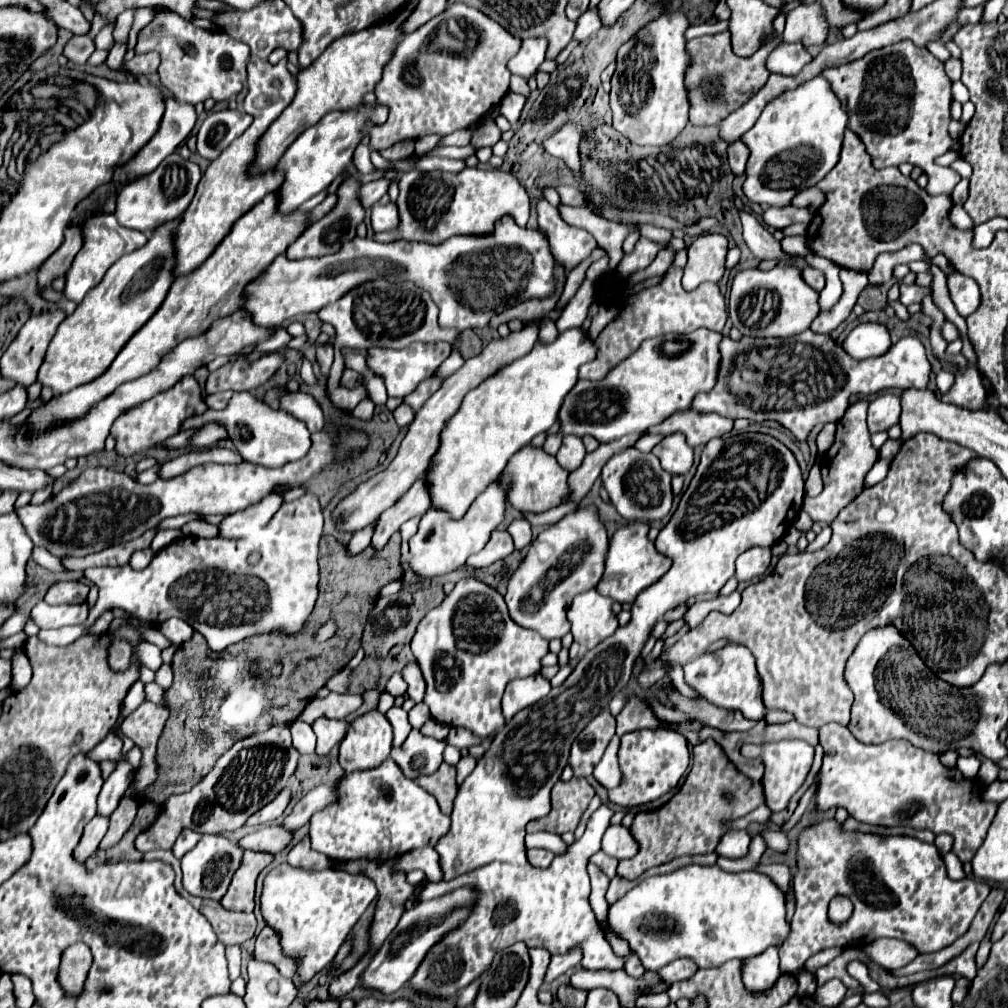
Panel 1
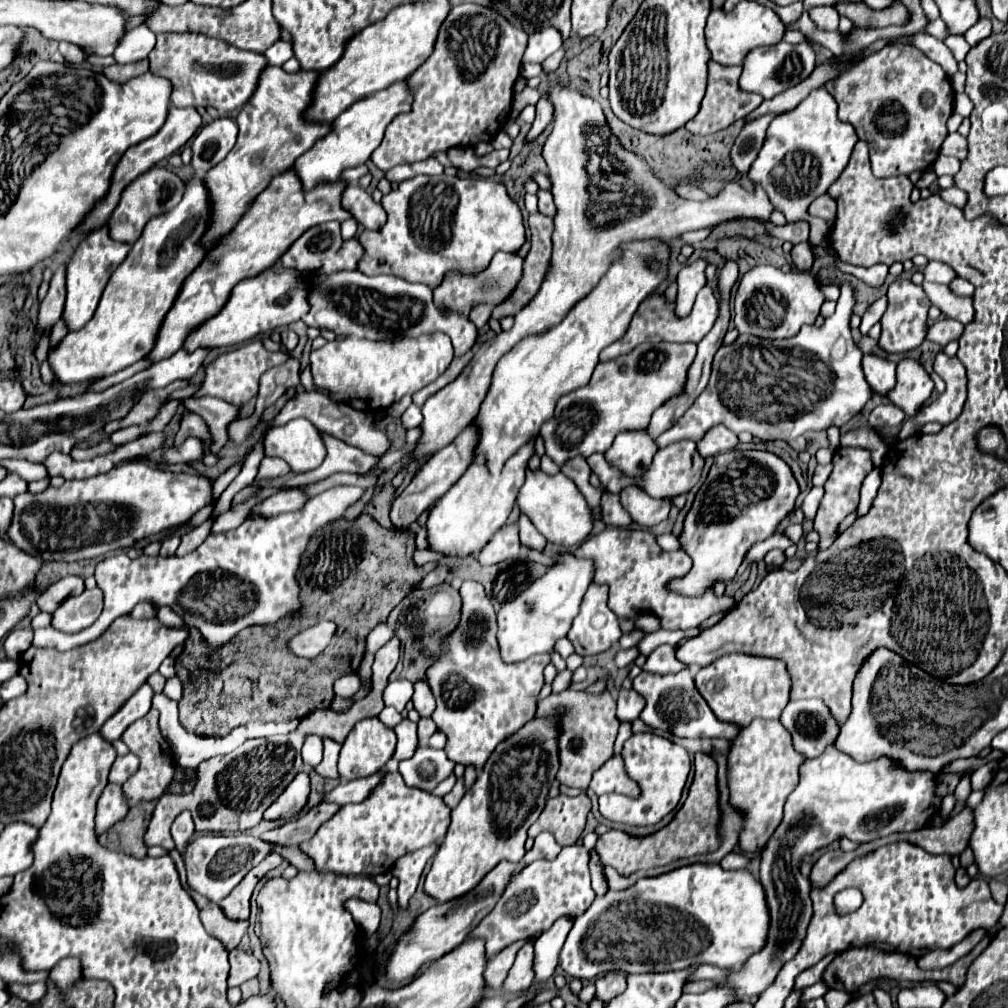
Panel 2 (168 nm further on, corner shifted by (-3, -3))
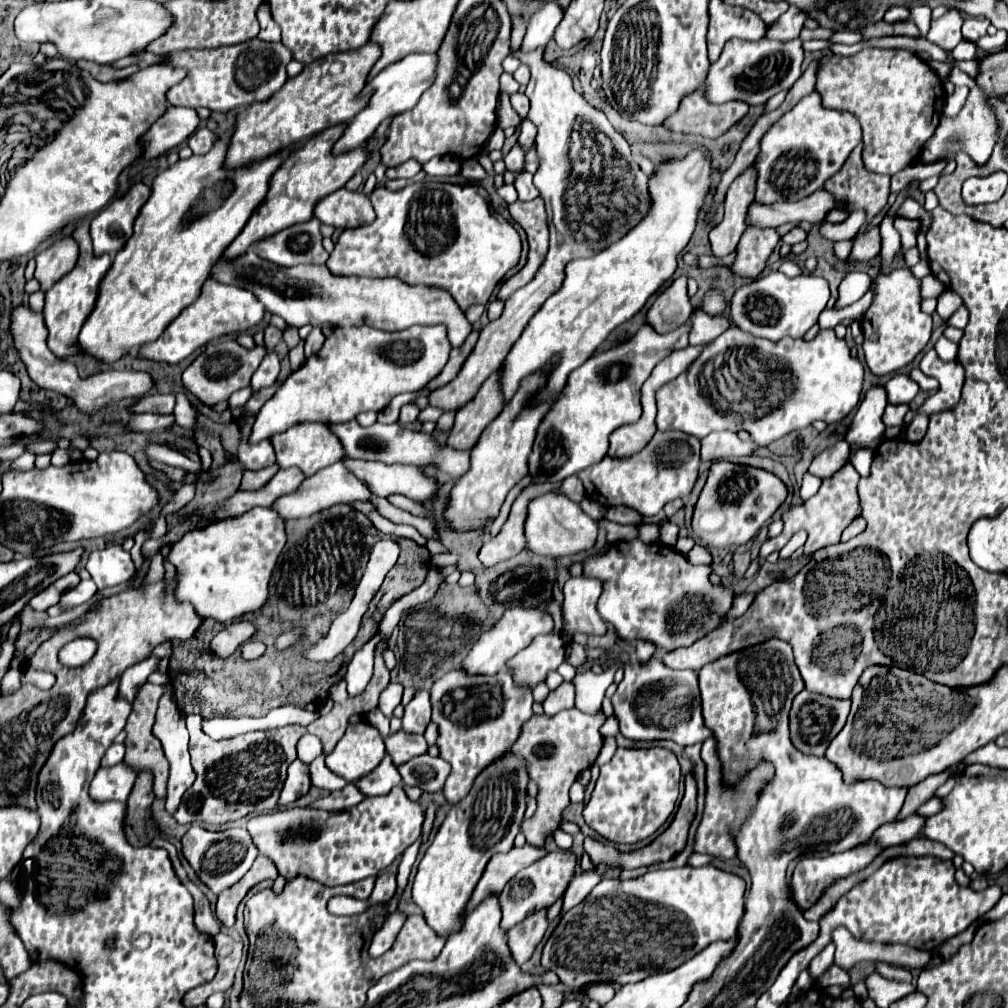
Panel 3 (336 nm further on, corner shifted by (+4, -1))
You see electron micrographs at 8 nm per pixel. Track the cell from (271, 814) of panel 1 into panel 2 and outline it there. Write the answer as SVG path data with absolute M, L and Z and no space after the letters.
M298 773L294 781L284 789L284 793L266 809L264 819L290 819L294 817L308 801L310 793L310 779L308 773Z

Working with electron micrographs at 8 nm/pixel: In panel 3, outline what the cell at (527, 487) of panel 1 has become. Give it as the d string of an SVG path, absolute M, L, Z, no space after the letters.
M545 493L537 499L533 499L529 505L525 537L527 537L529 549L537 555L567 557L567 555L577 555L583 551L591 551L597 541L597 531L599 531L597 523L591 517L587 517L577 503L569 501L563 495Z

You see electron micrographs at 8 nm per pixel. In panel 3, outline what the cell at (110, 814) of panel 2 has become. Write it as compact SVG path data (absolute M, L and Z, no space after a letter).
M125 761L113 767L99 767L99 771L91 781L89 793L95 801L109 801L109 799L127 801L135 779L137 779L137 771L129 767Z

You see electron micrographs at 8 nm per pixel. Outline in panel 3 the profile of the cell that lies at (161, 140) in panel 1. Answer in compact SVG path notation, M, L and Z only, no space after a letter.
M169 107L143 137L143 159L153 159L169 149L179 147L199 127L195 109Z

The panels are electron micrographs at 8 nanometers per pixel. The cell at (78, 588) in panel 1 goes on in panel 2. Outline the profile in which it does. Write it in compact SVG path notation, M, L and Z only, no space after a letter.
M68 575L68 577L62 577L62 579L50 583L48 589L38 597L36 603L38 603L40 611L52 613L52 611L58 609L58 605L64 599L68 599L72 595L80 595L82 591L84 591L84 579L74 577L74 575Z

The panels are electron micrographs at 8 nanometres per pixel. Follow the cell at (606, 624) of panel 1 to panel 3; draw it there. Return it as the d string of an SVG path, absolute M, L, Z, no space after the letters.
M571 577L565 587L563 587L565 603L563 603L563 613L565 613L565 625L563 633L573 635L575 631L583 635L603 635L605 633L605 623L597 613L597 599L601 595L601 581L599 579L589 579L589 577Z

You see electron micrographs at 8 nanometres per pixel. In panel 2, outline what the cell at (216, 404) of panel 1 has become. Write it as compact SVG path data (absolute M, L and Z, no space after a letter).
M188 397L188 399L184 399L184 405L188 411L198 413L212 429L214 443L212 443L210 451L214 454L220 451L228 439L226 425L238 415L238 411L243 407L243 405L232 405L232 403L226 403L220 399L212 399L212 397L200 397L200 399Z

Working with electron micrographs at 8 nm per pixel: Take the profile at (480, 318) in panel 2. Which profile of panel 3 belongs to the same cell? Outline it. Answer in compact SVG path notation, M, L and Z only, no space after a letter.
M421 181L409 183L401 191L389 191L385 187L379 187L371 193L371 203L377 213L375 221L355 229L345 229L339 235L335 249L331 251L331 257L327 261L327 269L333 275L355 275L371 279L397 277L401 281L407 281L407 285L439 285L455 297L461 309L467 309L475 303L485 305L491 299L493 289L505 277L505 273L519 263L519 233L501 215L495 215L495 211L489 207L487 191L479 185L449 185Z

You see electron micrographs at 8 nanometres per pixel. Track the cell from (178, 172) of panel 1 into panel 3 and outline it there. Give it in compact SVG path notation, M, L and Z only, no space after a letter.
M135 183L123 197L113 199L107 207L101 209L91 221L91 239L93 253L99 255L115 255L127 239L133 235L133 221L139 209L145 205L151 189L143 183Z

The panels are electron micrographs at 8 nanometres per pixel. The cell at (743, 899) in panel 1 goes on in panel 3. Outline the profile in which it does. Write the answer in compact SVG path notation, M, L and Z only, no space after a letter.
M707 865L707 867L697 867L697 869L691 869L691 867L681 867L681 869L659 869L659 871L649 871L637 879L603 879L579 905L571 907L559 921L559 925L553 929L551 937L547 939L545 947L543 947L543 953L541 953L541 965L547 969L547 971L553 971L557 973L559 981L569 987L569 989L581 989L583 985L589 985L589 983L617 983L617 985L627 985L627 983L637 983L637 981L643 981L645 977L651 977L655 973L665 973L665 971L671 971L675 967L679 967L681 963L689 961L691 957L695 957L695 953L699 953L703 947L711 945L711 941L729 941L731 937L735 937L735 929L739 927L741 919L743 919L743 913L745 913L745 881L733 873L725 873L713 865Z

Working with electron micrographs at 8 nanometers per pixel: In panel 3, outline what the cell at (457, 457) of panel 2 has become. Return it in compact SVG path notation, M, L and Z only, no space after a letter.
M501 369L491 373L487 381L483 381L477 395L459 409L455 417L455 425L449 433L447 445L453 445L453 449L469 449L477 443L483 429L501 413L505 405L505 397L501 391Z

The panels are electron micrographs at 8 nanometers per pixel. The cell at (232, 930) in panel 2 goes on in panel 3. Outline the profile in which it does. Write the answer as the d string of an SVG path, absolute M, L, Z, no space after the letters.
M191 887L191 895L195 899L195 925L197 925L197 929L205 935L211 935L211 937L217 935L221 929L221 923L213 917L207 897L203 895L203 891L199 887Z

